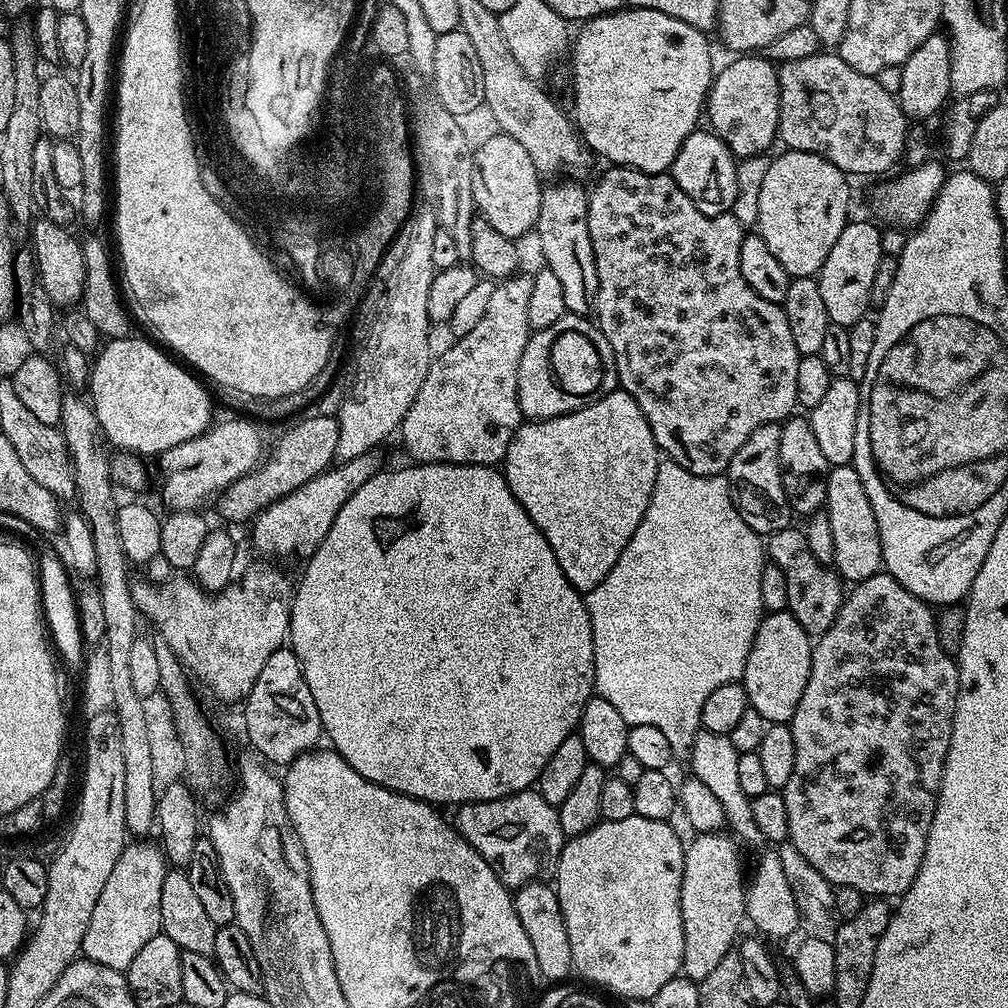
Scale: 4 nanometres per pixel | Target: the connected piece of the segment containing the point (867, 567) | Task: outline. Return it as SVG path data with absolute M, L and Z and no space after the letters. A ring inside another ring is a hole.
M851 464L829 467L824 508L830 518L830 530L834 534L834 568L845 581L859 582L881 571L882 542L878 534L878 518L874 518L874 506L866 498L866 486L858 478Z

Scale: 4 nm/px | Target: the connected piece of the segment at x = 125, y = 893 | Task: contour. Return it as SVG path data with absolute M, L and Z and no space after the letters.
M125 843L118 862L114 862L114 871L110 873L106 887L102 894L98 894L90 926L86 926L80 947L83 959L110 966L119 972L124 972L130 962L134 962L138 950L142 950L150 938L161 935L162 882L170 870L163 851L155 843L132 843Z

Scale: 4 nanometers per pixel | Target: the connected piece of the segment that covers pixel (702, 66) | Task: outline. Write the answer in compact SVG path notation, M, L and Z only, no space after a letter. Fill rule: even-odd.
M624 8L621 12L605 12L602 16L595 16L583 25L580 33L575 33L572 52L572 92L576 95L576 112L574 111L574 123L580 133L580 139L588 144L600 156L608 159L607 163L621 168L633 168L639 172L668 172L671 169L674 158L686 142L691 132L697 131L699 120L706 108L706 97L714 79L714 67L712 68L712 52L708 49L709 37L700 32L694 26L674 18L670 14L662 14L658 10L649 8Z

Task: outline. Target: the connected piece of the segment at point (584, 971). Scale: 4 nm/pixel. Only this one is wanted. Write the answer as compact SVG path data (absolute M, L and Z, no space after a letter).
M631 816L621 818L619 822L601 820L590 830L577 836L569 836L562 846L562 854L558 858L558 866L554 873L554 887L558 894L558 902L562 906L562 918L566 918L566 934L570 934L570 954L572 967L583 979L596 982L601 990L609 988L620 996L629 996L632 1000L651 1001L652 997L666 986L674 977L681 975L684 966L684 931L682 930L682 870L684 869L685 841L680 840L667 820Z

